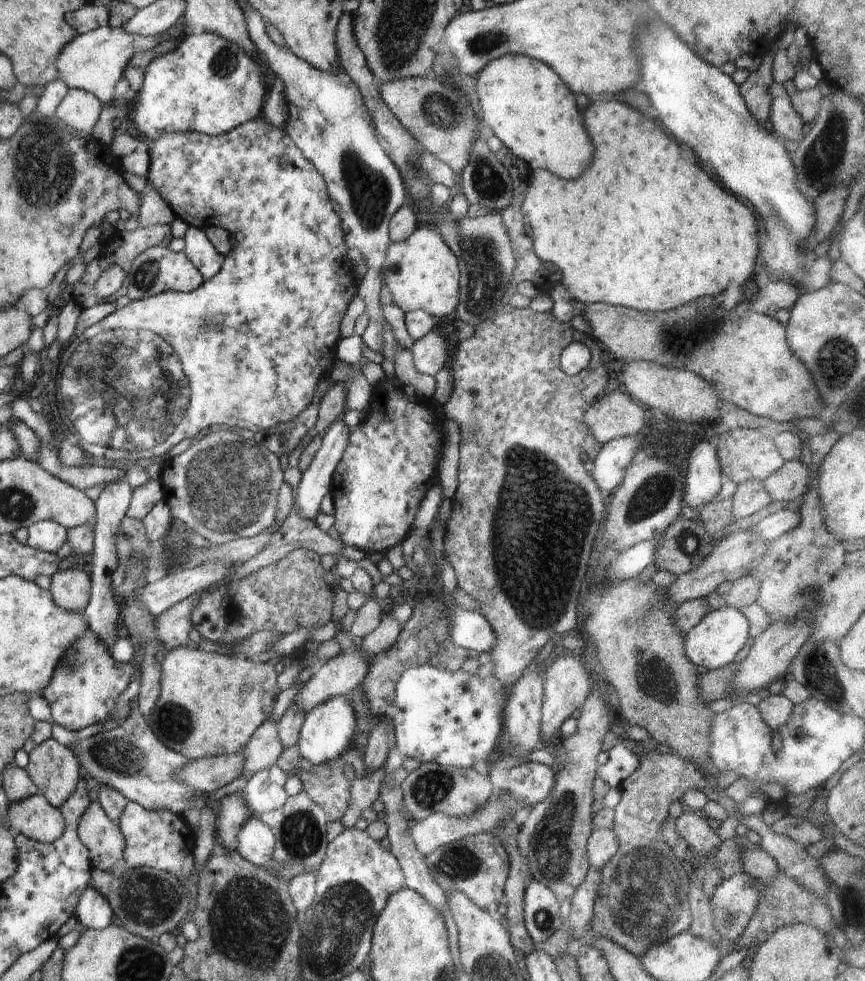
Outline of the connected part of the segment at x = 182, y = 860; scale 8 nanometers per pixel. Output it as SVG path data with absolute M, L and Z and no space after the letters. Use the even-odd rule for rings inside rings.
M128 802L118 823L119 830L126 840L126 852L123 859L130 869L148 866L166 870L175 874L182 884L195 868L194 852L197 846L197 834L185 820L184 814L178 815L168 810L147 810L136 802Z

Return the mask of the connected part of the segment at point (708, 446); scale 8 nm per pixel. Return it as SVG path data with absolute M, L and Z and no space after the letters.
M702 441L695 442L695 446L692 447L690 452L688 475L684 484L683 503L685 509L688 506L702 508L704 505L714 501L715 497L719 494L724 479L719 459L717 458L715 441L707 443Z

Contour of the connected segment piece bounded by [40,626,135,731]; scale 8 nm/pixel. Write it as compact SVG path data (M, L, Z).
M89 626L67 649L59 659L51 683L41 692L52 711L51 722L79 731L92 724L106 723L113 718L117 702L130 685L130 678L135 672L135 664L117 663L110 654L109 648Z

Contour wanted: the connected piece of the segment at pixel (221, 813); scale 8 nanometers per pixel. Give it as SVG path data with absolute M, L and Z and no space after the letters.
M235 794L225 796L217 803L215 823L221 844L230 851L237 848L238 832L251 817L240 794Z

